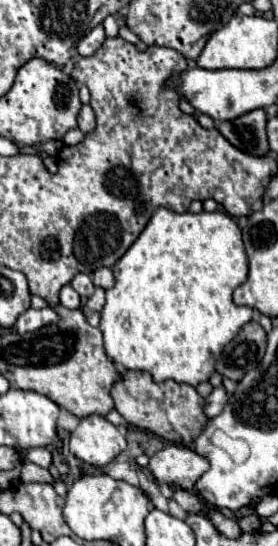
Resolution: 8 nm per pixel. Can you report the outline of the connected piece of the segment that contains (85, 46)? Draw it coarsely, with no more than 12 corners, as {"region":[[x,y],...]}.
{"region":[[96,26],[78,42],[80,56],[92,56],[106,40],[104,28]]}

